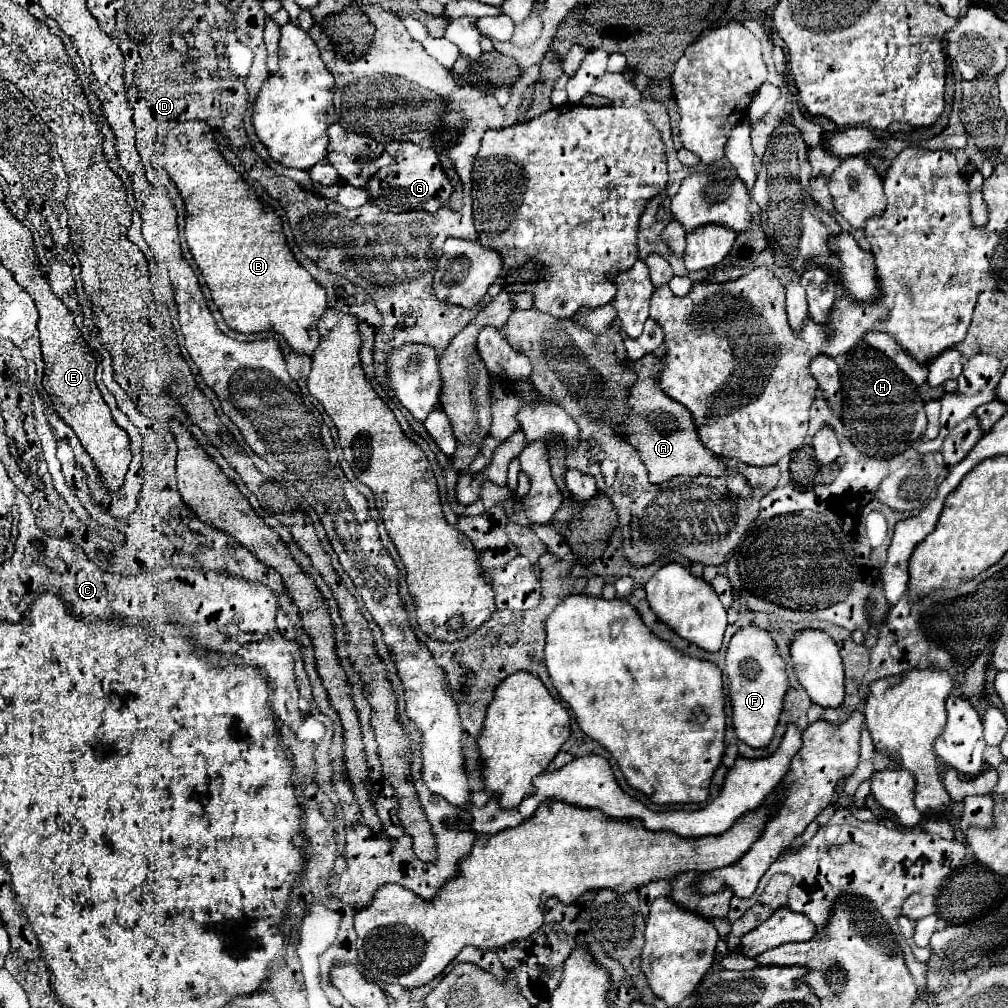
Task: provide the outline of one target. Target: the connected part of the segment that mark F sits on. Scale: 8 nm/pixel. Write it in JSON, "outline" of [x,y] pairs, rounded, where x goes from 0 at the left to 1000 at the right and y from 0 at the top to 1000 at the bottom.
{"outline":[[[752,622],[732,624],[720,646],[720,670],[724,674],[722,684],[728,701],[726,715],[732,733],[750,743],[760,741],[768,731],[778,701],[778,689],[782,686],[780,658],[776,656],[766,630]]]}

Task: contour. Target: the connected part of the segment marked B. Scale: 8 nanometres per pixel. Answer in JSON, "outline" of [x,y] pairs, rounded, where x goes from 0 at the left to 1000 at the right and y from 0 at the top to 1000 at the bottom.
{"outline":[[[187,120],[173,126],[165,136],[161,166],[183,199],[185,241],[196,267],[200,269],[200,275],[210,291],[210,299],[218,307],[224,322],[238,330],[274,328],[282,332],[284,340],[292,350],[312,352],[317,338],[313,320],[325,305],[323,289],[288,251],[276,213],[268,205],[262,205],[256,199],[254,189],[238,178],[238,172],[232,170],[228,162],[222,160],[220,152],[216,150],[216,144],[210,138],[210,128],[202,120]]]}

